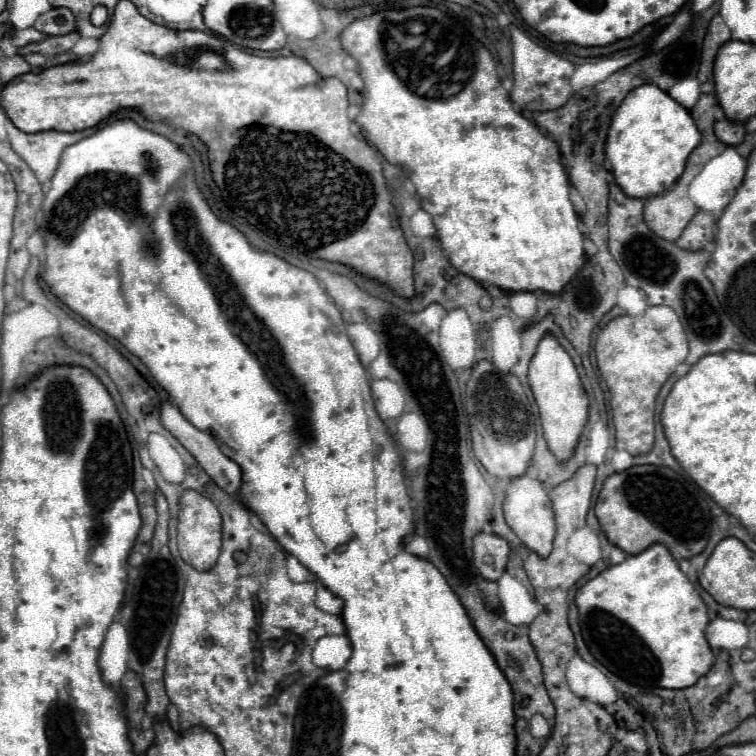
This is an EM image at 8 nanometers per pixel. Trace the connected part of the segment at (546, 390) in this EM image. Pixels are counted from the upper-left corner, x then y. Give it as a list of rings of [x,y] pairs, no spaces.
[[[551,335],[543,337],[535,357],[531,359],[529,385],[539,407],[539,417],[543,425],[543,437],[547,439],[547,447],[551,447],[555,459],[563,463],[563,459],[571,459],[571,451],[575,451],[579,437],[585,429],[589,417],[589,401],[571,357]]]

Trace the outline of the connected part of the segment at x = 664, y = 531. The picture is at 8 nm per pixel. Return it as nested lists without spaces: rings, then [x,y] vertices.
[[[637,465],[623,473],[615,473],[607,477],[601,489],[601,495],[597,499],[597,505],[595,505],[595,515],[609,543],[617,545],[625,553],[635,555],[635,553],[645,551],[653,543],[663,543],[671,551],[671,555],[679,561],[679,559],[689,559],[705,549],[707,539],[709,539],[709,529],[711,529],[711,519],[707,519],[707,509],[709,505],[707,505],[705,493],[693,479],[679,475],[677,471],[669,467]]]

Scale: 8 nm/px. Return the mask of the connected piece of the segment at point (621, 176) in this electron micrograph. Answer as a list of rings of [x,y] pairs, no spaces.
[[[655,85],[633,89],[611,119],[605,155],[617,185],[625,195],[645,199],[661,195],[681,177],[687,157],[699,145],[701,135],[685,107]]]

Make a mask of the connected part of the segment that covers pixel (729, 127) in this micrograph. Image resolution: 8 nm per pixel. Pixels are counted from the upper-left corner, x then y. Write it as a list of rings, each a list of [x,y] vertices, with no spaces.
[[[721,119],[721,121],[715,123],[715,135],[725,145],[733,145],[735,147],[745,137],[745,125],[743,123],[735,123],[731,119]]]

